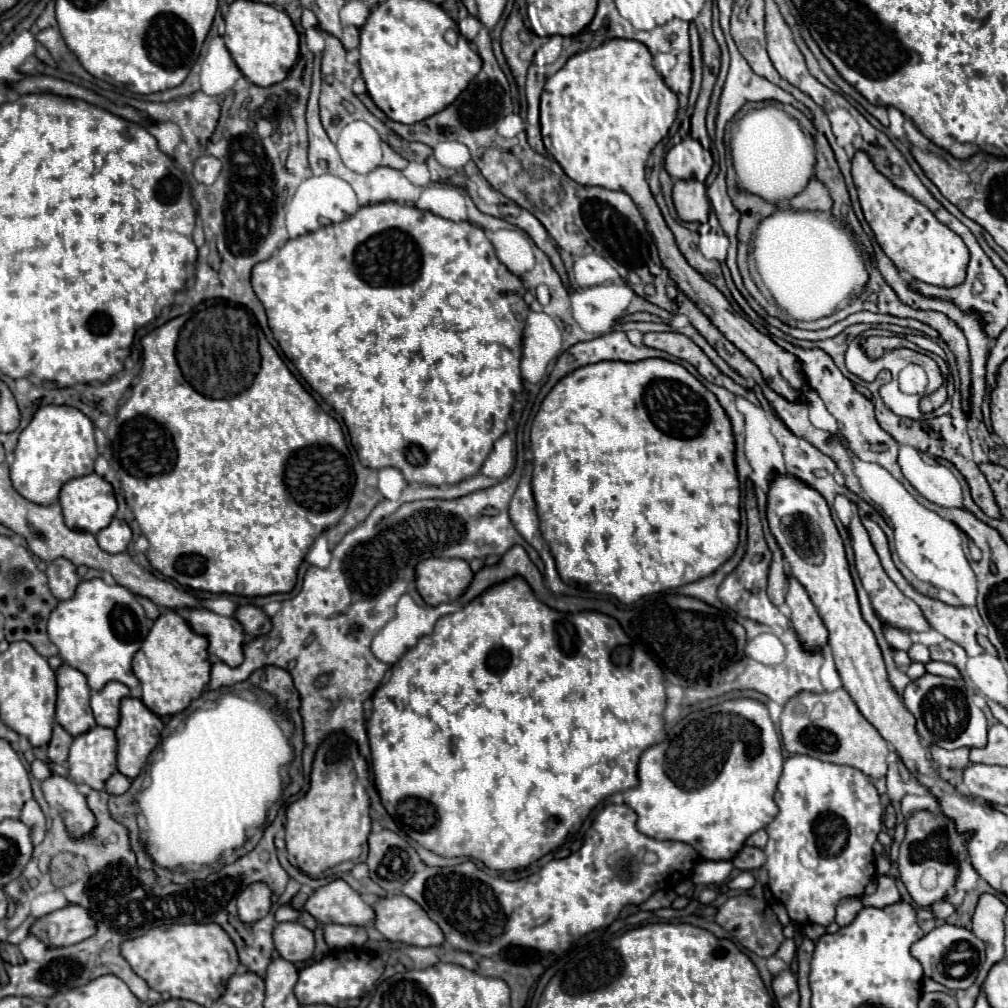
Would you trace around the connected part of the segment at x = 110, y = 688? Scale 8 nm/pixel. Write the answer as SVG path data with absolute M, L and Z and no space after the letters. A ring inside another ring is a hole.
M108 682L102 690L92 692L90 706L100 726L116 728L120 722L120 700L130 696L130 690L120 682Z

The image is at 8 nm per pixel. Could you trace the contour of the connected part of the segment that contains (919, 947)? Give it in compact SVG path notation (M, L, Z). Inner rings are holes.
M942 924L912 946L912 956L920 960L926 978L940 982L946 988L970 988L980 972L980 964L986 960L984 948L986 944L976 938L968 928Z

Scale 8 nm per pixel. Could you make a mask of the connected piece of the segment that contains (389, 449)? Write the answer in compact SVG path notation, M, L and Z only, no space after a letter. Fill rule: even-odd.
M382 202L360 208L344 222L324 226L316 232L288 240L278 254L266 262L258 262L252 268L252 286L256 296L266 308L270 328L278 340L282 352L294 362L302 378L316 390L346 422L350 442L358 452L358 458L368 468L398 468L408 484L458 484L464 478L476 476L482 462L488 458L494 442L506 432L506 418L510 416L514 398L522 392L520 356L522 356L522 330L528 316L528 304L524 302L526 288L506 266L502 274L500 260L494 254L492 242L484 230L470 222L452 222L416 206Z

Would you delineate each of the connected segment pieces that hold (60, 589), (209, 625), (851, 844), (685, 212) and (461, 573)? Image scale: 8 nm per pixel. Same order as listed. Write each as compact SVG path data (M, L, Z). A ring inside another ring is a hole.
M58 558L52 564L48 564L46 576L48 576L48 588L54 594L54 598L58 598L58 600L72 598L78 582L80 582L80 578L76 574L76 566L66 558Z
M198 608L190 610L188 624L196 634L208 638L208 652L226 662L230 668L244 662L244 628L236 618L226 618L212 610Z
M796 754L784 762L774 800L780 812L766 826L768 844L764 852L768 868L768 886L772 894L784 904L792 920L802 924L806 922L828 926L830 922L834 922L836 904L848 896L864 896L864 888L876 876L872 844L876 842L882 830L884 814L878 790L860 770L854 770L852 766L838 766Z
M674 182L674 206L684 222L708 222L710 200L706 194L706 184L694 182Z
M426 558L416 568L416 590L430 606L454 602L470 584L472 570L460 558Z

